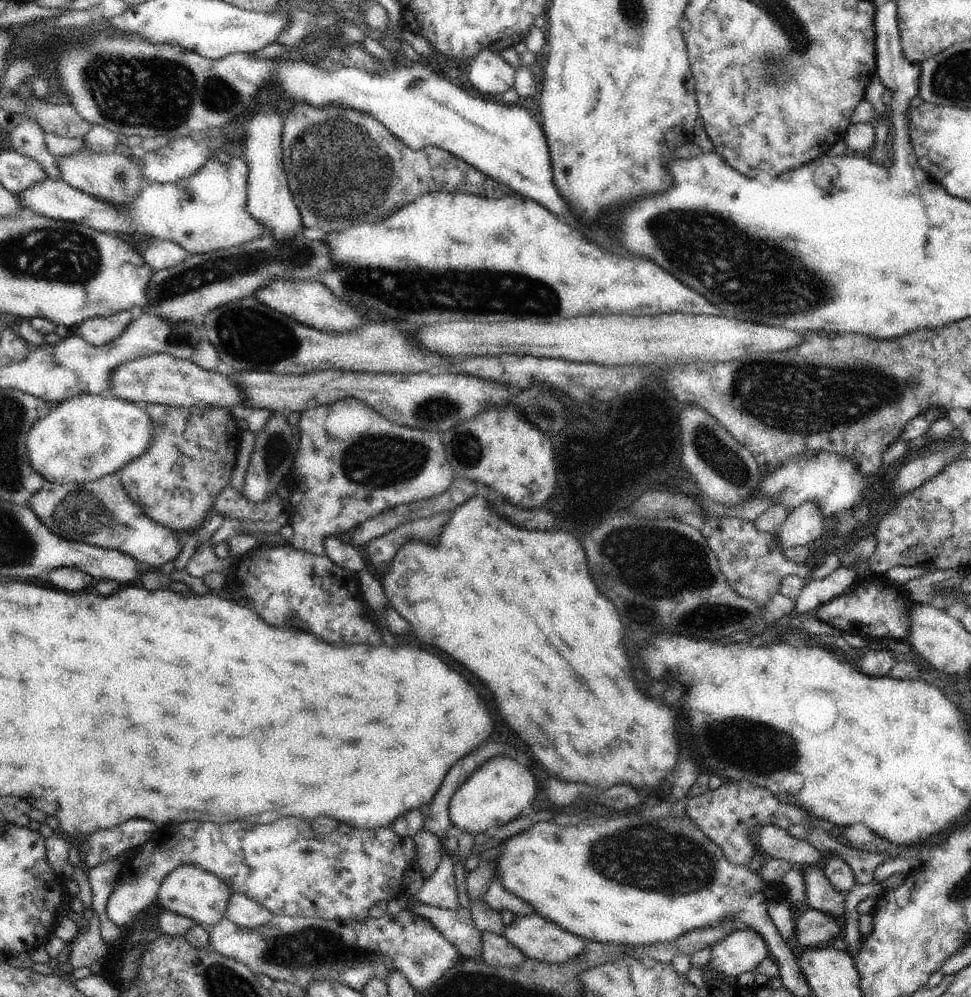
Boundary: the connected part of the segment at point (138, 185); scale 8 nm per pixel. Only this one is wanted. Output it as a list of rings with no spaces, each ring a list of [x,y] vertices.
[[[88,150],[76,151],[71,156],[58,158],[58,170],[66,184],[102,202],[108,202],[114,208],[130,206],[140,196],[142,189],[151,184],[144,180],[142,170],[135,159],[117,153],[92,154]]]

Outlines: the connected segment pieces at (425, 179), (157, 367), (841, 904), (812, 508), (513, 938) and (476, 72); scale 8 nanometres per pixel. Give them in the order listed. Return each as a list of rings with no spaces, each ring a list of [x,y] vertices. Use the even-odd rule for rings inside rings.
[[[306,104],[294,106],[285,117],[282,135],[283,165],[289,188],[298,207],[301,220],[308,228],[318,228],[322,232],[342,232],[364,222],[381,223],[428,193],[466,193],[486,198],[501,199],[510,190],[501,182],[486,176],[464,160],[452,156],[450,152],[424,148],[420,152],[410,152],[400,140],[396,140],[382,124],[370,114],[360,114],[360,110],[346,108],[322,108],[314,110]]]
[[[155,354],[140,357],[112,372],[110,387],[105,393],[110,397],[120,398],[132,404],[166,405],[172,408],[204,408],[207,406],[232,409],[242,404],[242,392],[226,370],[208,372],[188,360],[174,358],[170,354]]]
[[[808,864],[801,867],[806,888],[805,901],[812,909],[820,909],[830,916],[834,916],[842,926],[844,922],[844,907],[846,906],[845,894],[839,893],[830,880],[826,878],[824,864]]]
[[[806,500],[788,515],[777,529],[776,548],[794,548],[812,545],[825,533],[824,516],[820,506],[812,500]]]
[[[538,914],[514,916],[510,924],[504,924],[502,936],[527,959],[538,962],[565,963],[586,946],[584,940],[562,932],[556,924],[542,920]]]
[[[482,50],[468,68],[468,78],[476,90],[488,96],[500,96],[514,86],[514,68],[500,53]]]

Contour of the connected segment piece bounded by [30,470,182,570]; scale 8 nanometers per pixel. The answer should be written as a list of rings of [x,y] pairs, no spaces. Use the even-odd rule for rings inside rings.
[[[122,472],[87,483],[58,484],[44,481],[40,492],[30,500],[30,508],[50,532],[67,541],[88,544],[104,550],[118,550],[132,556],[136,562],[146,563],[160,570],[166,562],[182,552],[180,540],[172,530],[156,524],[132,502],[122,482]]]

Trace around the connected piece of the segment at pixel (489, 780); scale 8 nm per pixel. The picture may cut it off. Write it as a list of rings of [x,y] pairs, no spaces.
[[[494,758],[486,764],[482,764],[478,770],[474,770],[474,774],[456,790],[449,804],[450,820],[455,829],[459,829],[460,832],[472,832],[474,834],[483,832],[486,834],[486,830],[500,828],[500,826],[518,818],[523,811],[530,808],[536,794],[538,794],[538,784],[526,766],[518,764],[514,758]]]

